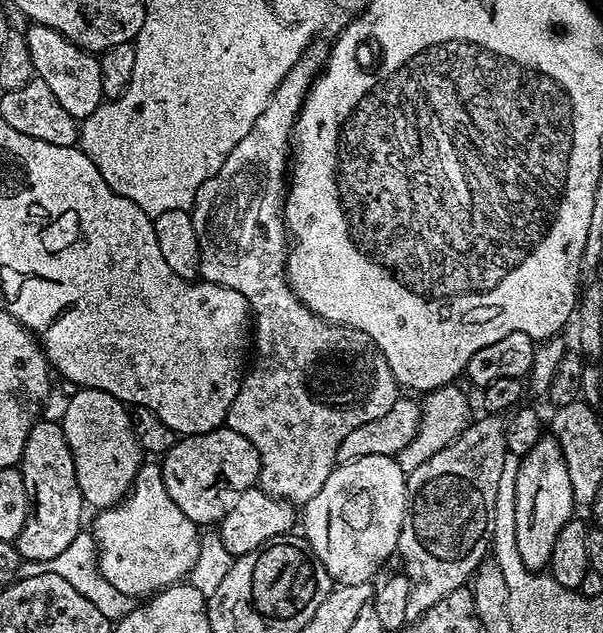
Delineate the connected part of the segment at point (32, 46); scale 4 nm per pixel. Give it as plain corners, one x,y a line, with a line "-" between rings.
31,23
24,35
28,42
28,50
32,53
34,75
56,94
56,99
68,114
81,122
87,120
104,102
100,86
100,62
93,52
76,46
64,34
43,24

